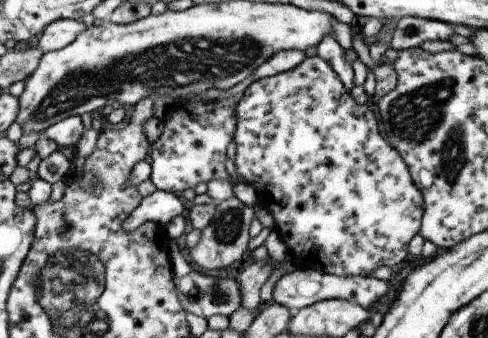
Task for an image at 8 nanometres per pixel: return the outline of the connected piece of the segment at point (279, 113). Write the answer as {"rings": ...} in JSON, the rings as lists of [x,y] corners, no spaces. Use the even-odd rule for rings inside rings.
{"rings":[[[316,55],[306,58],[294,70],[255,80],[245,89],[239,101],[236,118],[238,118],[238,124],[234,140],[236,148],[234,163],[237,174],[260,192],[262,203],[275,219],[275,230],[278,236],[285,243],[292,258],[299,261],[299,267],[316,268],[328,274],[348,277],[368,276],[376,272],[378,268],[400,264],[400,260],[406,256],[406,246],[410,246],[412,236],[419,232],[422,194],[412,184],[410,173],[406,164],[402,162],[398,150],[394,150],[394,147],[386,142],[386,138],[382,138],[374,112],[368,106],[360,105],[352,98],[350,90],[346,90],[340,75],[332,68],[332,64]]]}

